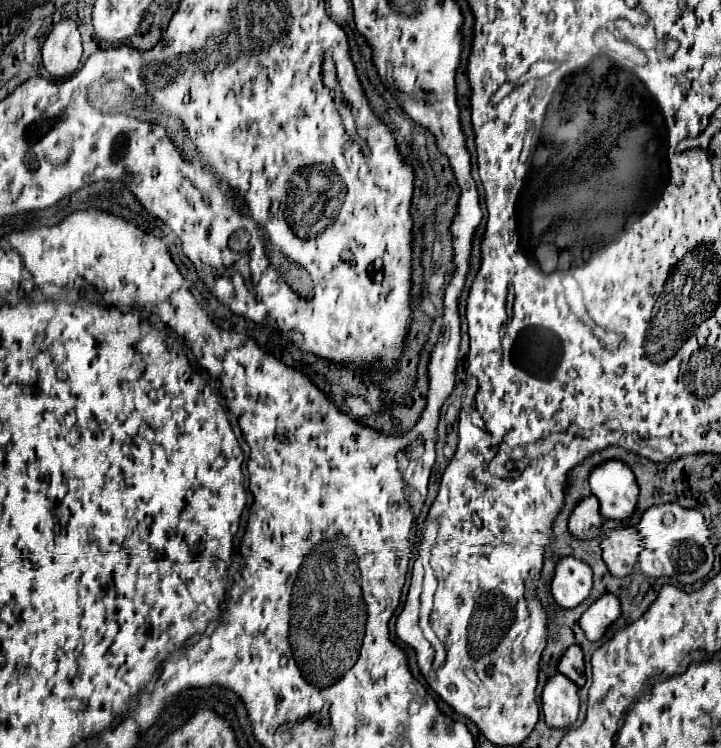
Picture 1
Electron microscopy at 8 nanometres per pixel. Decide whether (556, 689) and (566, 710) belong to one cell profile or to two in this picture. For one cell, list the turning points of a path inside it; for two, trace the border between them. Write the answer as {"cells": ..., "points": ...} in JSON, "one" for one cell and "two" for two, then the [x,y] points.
{"cells":"one","points":[[563,701]]}

